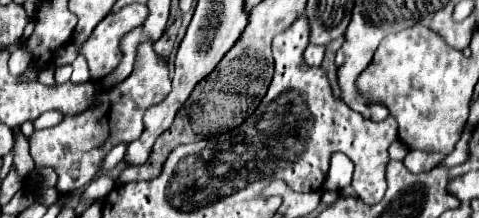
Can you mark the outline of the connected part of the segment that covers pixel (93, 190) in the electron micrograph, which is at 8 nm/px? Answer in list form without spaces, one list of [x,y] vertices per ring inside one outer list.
[[[98,174],[98,176],[86,186],[82,198],[92,198],[92,200],[94,200],[94,198],[104,198],[114,186],[116,186],[116,180],[114,180],[114,178],[106,176],[106,174]]]

